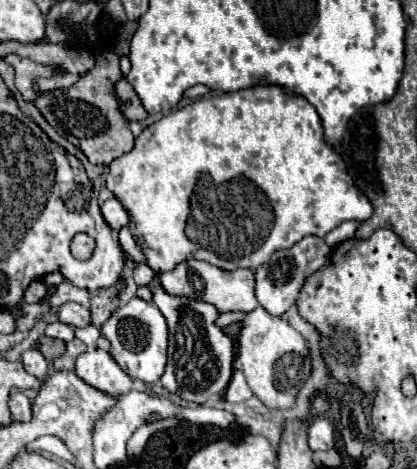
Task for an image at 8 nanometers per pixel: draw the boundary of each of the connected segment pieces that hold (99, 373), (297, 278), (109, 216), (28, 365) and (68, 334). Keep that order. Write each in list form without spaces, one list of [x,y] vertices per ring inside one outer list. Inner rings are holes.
[[[88,348],[88,352],[78,356],[76,376],[108,396],[120,396],[132,390],[132,378],[114,362],[108,352],[100,348]]]
[[[306,236],[292,248],[272,254],[272,258],[256,270],[256,298],[260,306],[272,316],[282,316],[296,302],[304,280],[316,270],[320,270],[328,262],[328,256],[330,246],[326,246],[326,242],[318,236]]]
[[[118,198],[106,200],[102,204],[102,214],[104,214],[104,220],[110,224],[112,230],[120,230],[122,226],[128,224],[128,212],[124,210],[124,206]]]
[[[34,344],[32,348],[28,348],[22,356],[22,364],[26,368],[26,372],[30,372],[36,378],[46,378],[48,376],[48,362],[44,358],[44,354],[40,352],[38,344]]]
[[[54,320],[54,322],[50,322],[50,324],[46,326],[46,336],[50,336],[50,338],[60,338],[60,340],[64,340],[64,342],[70,342],[70,340],[74,338],[74,326],[68,326],[68,324],[64,324],[64,322]]]

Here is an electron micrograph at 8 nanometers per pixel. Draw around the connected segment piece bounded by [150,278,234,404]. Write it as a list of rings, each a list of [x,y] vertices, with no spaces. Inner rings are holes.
[[[158,278],[152,282],[154,304],[164,314],[170,330],[168,340],[168,364],[166,372],[160,378],[166,392],[194,392],[196,402],[204,404],[210,396],[220,394],[232,376],[232,362],[234,362],[234,346],[232,340],[214,324],[218,318],[218,310],[212,304],[200,300],[188,300],[170,296],[160,286]]]

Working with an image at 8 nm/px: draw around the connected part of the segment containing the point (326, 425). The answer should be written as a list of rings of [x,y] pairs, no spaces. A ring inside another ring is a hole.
[[[318,418],[308,428],[308,444],[312,450],[330,450],[334,446],[334,426],[328,418]]]

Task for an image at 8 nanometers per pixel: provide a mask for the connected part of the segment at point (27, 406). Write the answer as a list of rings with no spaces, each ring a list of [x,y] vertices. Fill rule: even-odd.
[[[22,392],[12,394],[8,406],[10,406],[10,412],[12,412],[14,420],[18,420],[18,422],[30,422],[30,418],[32,418],[32,402]]]

